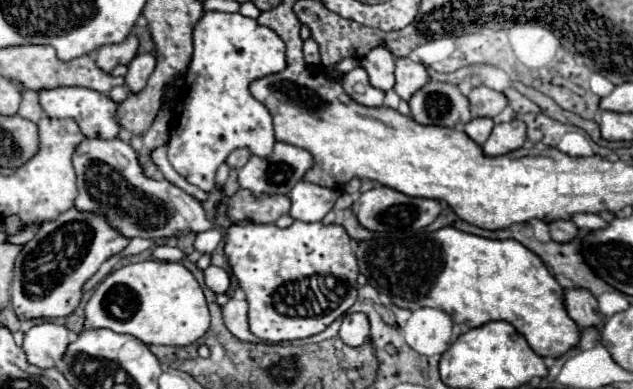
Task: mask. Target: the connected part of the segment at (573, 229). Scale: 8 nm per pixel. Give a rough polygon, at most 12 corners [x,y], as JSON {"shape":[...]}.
{"shape":[[552,221],[552,239],[568,243],[578,235],[572,221]]}

